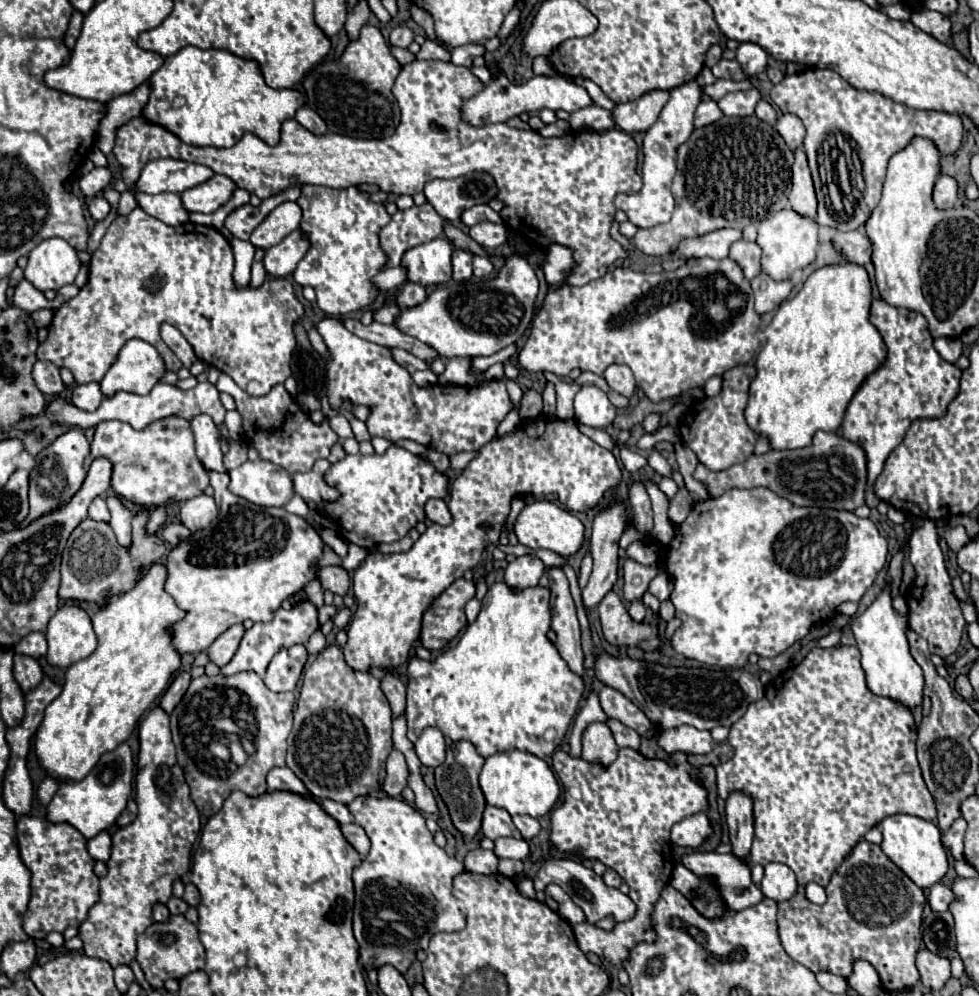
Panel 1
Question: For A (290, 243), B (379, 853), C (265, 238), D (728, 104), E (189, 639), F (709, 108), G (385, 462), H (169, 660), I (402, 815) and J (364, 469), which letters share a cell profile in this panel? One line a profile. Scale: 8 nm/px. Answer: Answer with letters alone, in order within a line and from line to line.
A
B I
C
D
E
F
G J
H

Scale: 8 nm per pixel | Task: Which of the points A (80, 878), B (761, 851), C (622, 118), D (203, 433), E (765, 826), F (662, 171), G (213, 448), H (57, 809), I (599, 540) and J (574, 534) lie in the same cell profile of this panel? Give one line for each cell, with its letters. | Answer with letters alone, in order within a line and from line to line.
A
B E
C
D G
F
H
I
J

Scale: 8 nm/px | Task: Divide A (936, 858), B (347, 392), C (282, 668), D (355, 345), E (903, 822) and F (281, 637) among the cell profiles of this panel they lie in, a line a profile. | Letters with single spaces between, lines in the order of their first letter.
A E
B D
C
F

